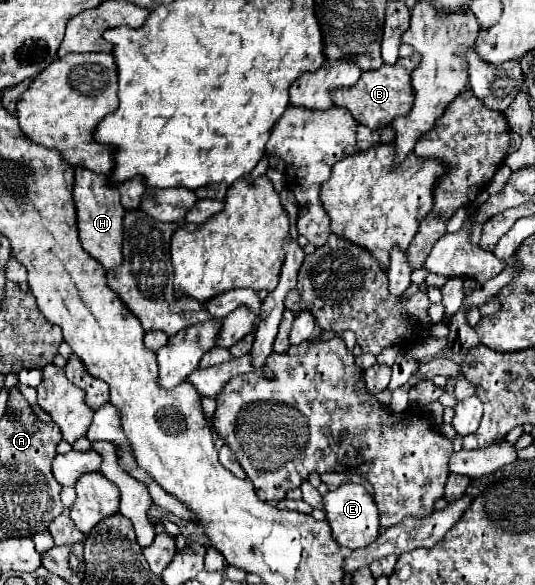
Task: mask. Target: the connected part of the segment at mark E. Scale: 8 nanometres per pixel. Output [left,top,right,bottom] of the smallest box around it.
[323,484,379,550]

